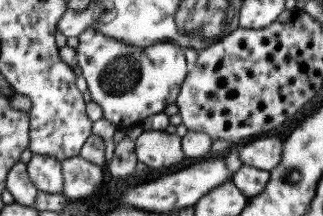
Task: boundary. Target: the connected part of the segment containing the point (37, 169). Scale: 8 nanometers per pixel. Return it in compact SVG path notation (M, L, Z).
M34 154L25 166L28 178L37 191L47 194L62 194L61 161L51 156Z

